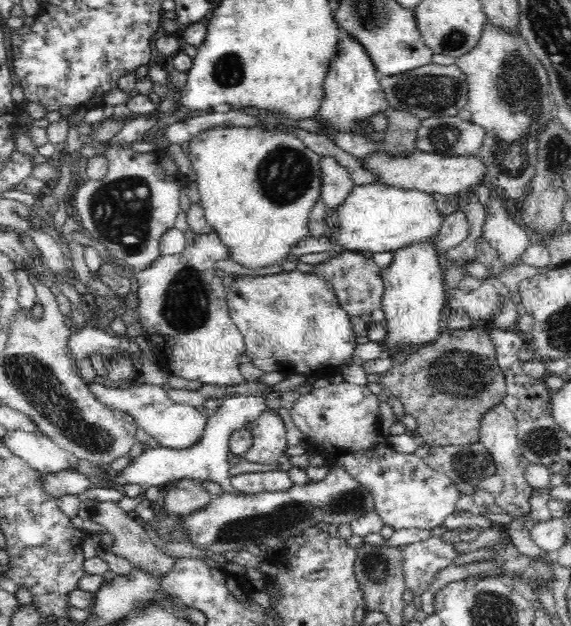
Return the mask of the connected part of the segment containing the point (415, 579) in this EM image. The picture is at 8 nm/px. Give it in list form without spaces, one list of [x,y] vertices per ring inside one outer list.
[[[433,535],[426,540],[399,545],[398,549],[402,554],[405,586],[414,596],[427,592],[437,578],[437,572],[453,565],[460,555],[452,542]]]

